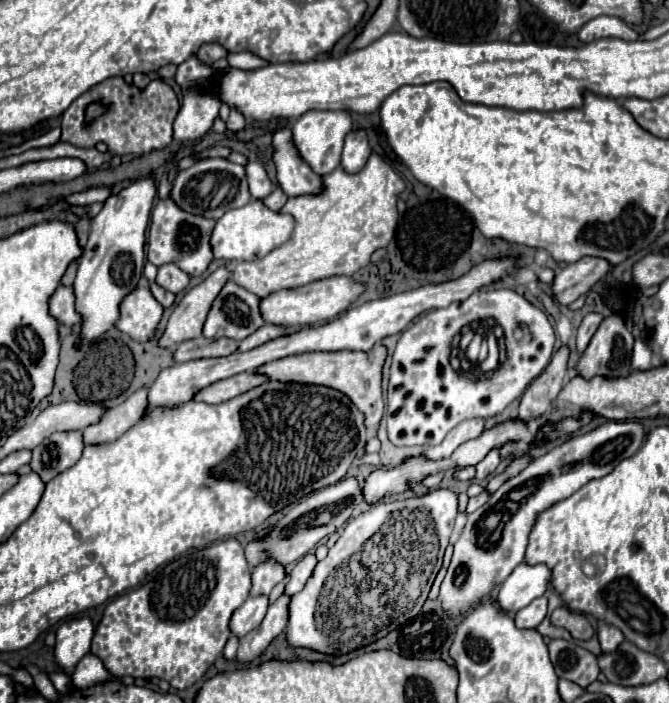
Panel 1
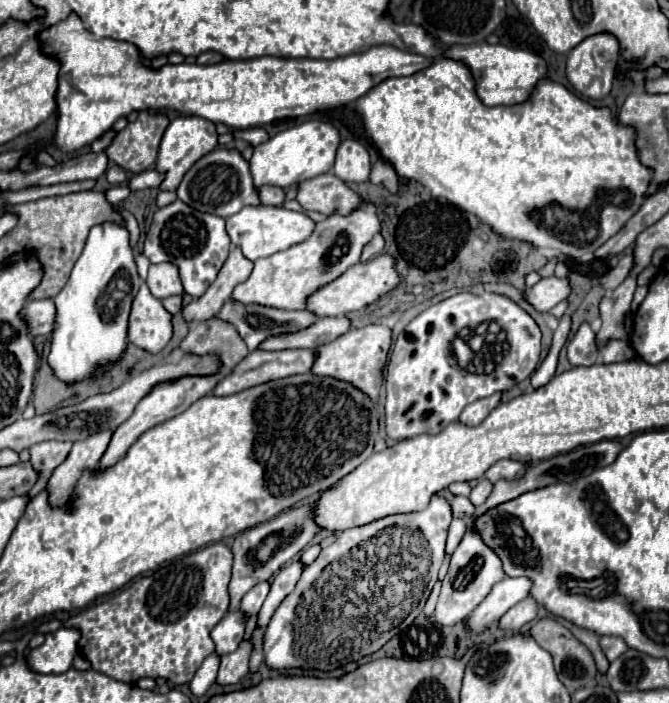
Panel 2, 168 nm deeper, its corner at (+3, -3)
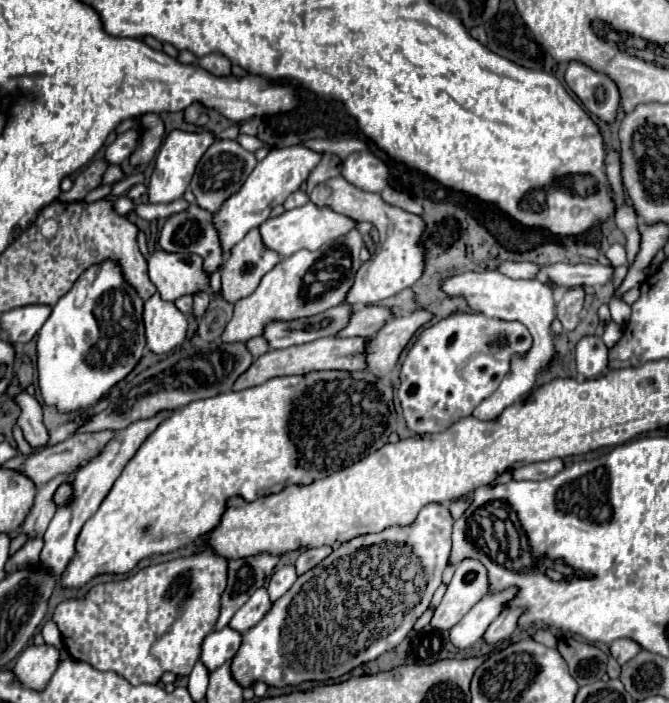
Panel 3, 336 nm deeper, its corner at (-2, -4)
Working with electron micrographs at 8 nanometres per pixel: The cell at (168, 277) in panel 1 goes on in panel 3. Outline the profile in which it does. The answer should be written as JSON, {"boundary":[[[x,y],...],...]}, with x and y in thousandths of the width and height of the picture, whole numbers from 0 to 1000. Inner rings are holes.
{"boundary":[[[230,356],[221,364],[224,398],[242,427],[263,427],[275,418],[290,418],[311,410],[311,393],[302,387],[302,367],[293,361],[251,361]]]}

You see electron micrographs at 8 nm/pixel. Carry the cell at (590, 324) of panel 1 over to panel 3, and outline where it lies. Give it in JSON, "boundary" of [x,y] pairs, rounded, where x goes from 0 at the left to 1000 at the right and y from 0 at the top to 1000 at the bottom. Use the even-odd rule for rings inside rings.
{"boundary":[[[873,478],[861,492],[861,521],[867,538],[894,538],[909,523],[909,495],[894,478]]]}

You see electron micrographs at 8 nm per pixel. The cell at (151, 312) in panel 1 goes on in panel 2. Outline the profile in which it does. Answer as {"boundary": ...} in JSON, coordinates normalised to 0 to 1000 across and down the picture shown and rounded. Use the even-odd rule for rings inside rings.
{"boundary":[[[214,403],[193,451],[193,485],[223,502],[241,502],[259,477],[256,445],[232,425],[223,408]]]}

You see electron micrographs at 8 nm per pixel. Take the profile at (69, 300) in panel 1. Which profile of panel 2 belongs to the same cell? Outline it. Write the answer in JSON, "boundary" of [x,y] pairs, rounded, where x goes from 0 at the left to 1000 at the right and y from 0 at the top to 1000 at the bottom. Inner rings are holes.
{"boundary":[[[76,425],[40,428],[28,448],[40,459],[43,474],[49,479],[73,477],[76,465],[79,465],[79,457],[82,457],[82,431],[76,431]]]}

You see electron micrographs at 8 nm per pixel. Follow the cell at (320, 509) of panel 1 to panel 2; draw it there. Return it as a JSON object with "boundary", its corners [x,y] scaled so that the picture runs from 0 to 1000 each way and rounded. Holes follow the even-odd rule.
{"boundary":[[[456,716],[447,721],[438,721],[432,727],[423,727],[411,733],[411,738],[402,738],[396,744],[387,744],[375,752],[360,755],[351,761],[351,770],[345,775],[348,784],[348,818],[342,829],[342,869],[354,869],[360,849],[378,838],[390,826],[402,826],[402,821],[417,812],[429,798],[435,798],[477,755],[477,747],[471,747],[465,733],[468,716]]]}

